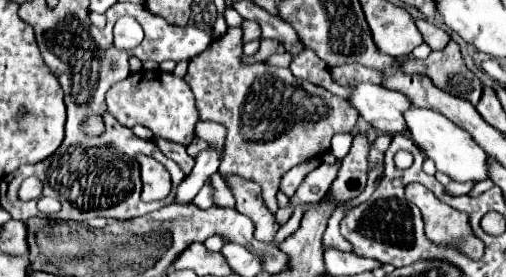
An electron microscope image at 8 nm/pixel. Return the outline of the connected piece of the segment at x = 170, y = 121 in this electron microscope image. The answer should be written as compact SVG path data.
M161 69L137 71L137 73L131 73L125 81L113 85L107 93L107 107L109 107L109 113L125 127L145 125L153 131L155 137L181 143L181 145L189 145L193 141L195 125L199 121L195 97L189 85L181 77L173 73L165 73Z

